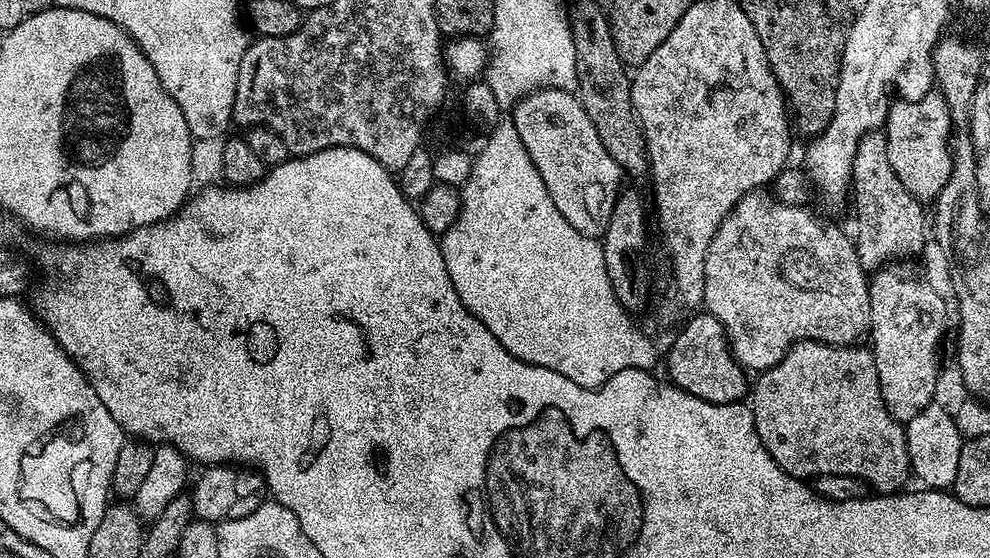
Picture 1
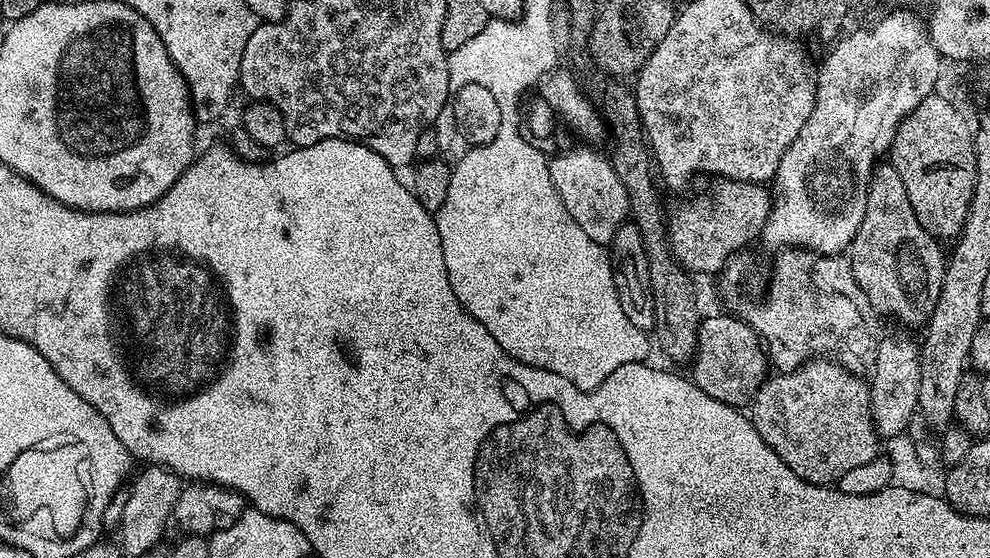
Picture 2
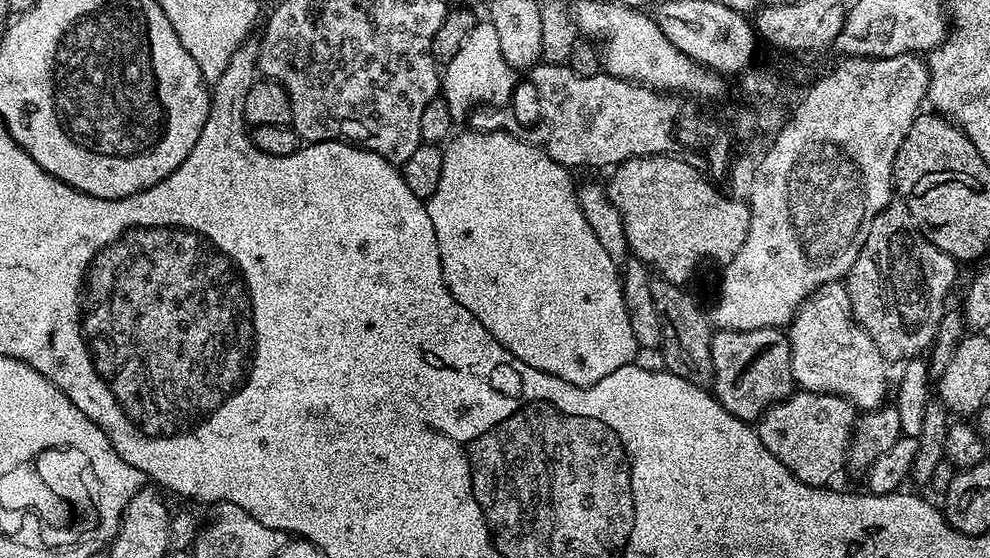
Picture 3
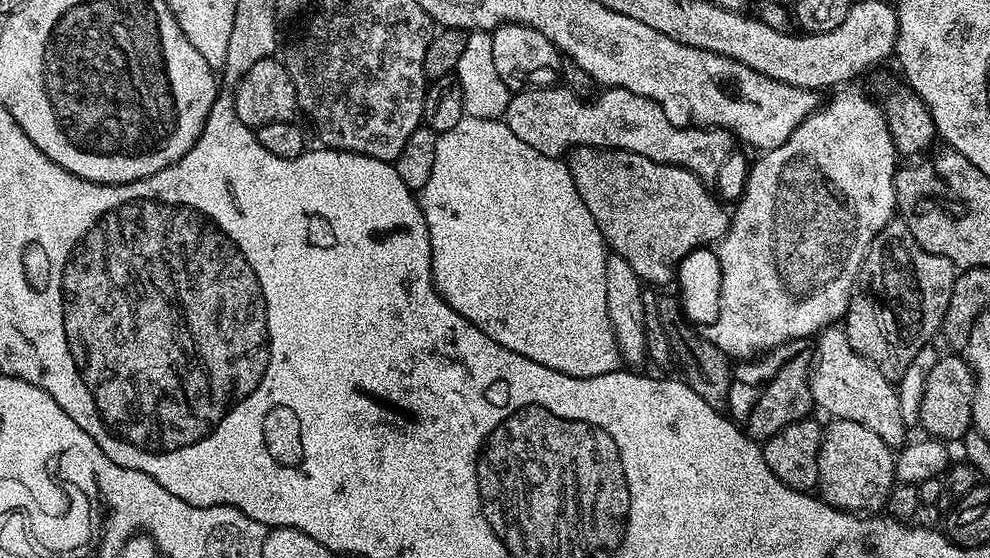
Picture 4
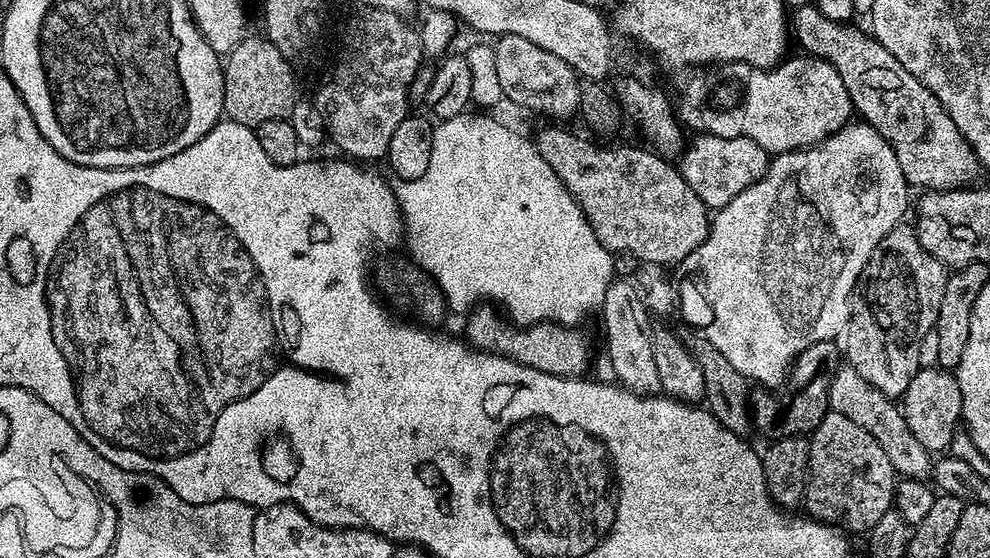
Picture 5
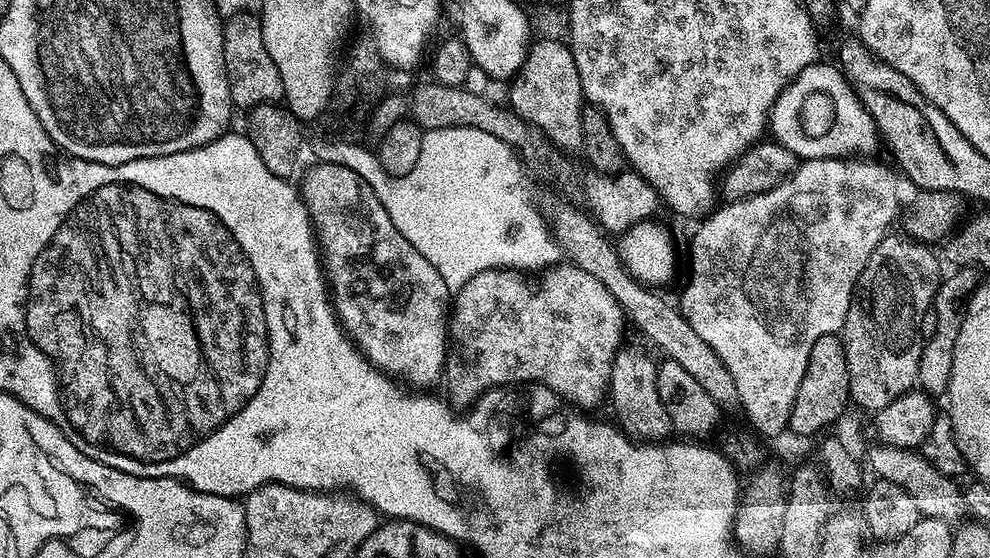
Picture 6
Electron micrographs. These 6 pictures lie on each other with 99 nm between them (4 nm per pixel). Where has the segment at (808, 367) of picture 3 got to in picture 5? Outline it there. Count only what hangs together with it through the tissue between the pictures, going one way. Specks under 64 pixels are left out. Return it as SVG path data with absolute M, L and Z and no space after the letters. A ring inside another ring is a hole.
M841 366L832 375L830 390L828 391L828 406L831 411L843 414L850 418L850 422L858 422L862 430L866 430L882 446L883 453L890 460L890 466L896 472L897 477L905 481L927 481L932 475L933 457L926 451L920 442L910 434L910 428L906 426L904 413L894 405L893 397L884 396L870 382L866 382L852 368Z

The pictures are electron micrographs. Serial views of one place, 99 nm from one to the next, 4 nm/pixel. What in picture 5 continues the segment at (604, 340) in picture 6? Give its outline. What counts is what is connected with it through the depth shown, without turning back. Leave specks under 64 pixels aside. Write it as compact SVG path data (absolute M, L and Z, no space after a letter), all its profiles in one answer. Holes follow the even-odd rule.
M477 306L467 313L466 319L468 325L465 326L463 335L467 343L482 352L494 352L498 356L516 360L519 364L525 364L534 370L569 378L583 377L587 373L584 371L587 368L589 371L593 363L594 352L588 349L588 340L575 327L562 324L517 326L505 319L492 306Z

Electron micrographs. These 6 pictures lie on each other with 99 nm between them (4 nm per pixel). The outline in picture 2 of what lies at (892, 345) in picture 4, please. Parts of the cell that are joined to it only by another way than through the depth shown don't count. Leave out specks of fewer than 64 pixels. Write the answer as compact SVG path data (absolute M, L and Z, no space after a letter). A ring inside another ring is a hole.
M891 162L877 163L868 183L866 214L850 245L854 278L862 286L862 294L870 298L871 311L900 324L927 325L944 277L946 252L939 247L943 248L936 237L918 222L898 170Z

